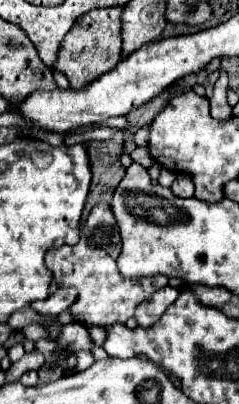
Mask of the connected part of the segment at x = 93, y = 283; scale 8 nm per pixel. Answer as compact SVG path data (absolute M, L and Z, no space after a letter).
M105 202L97 204L91 210L85 226L81 228L81 240L75 246L61 246L57 250L47 252L45 264L51 270L55 284L59 288L77 290L77 300L71 306L73 322L83 324L85 328L91 328L91 326L109 328L117 322L125 324L133 316L135 308L143 300L147 300L147 296L153 296L157 290L167 286L169 278L165 276L123 280L115 264L117 254L119 254L119 230L117 230L109 204Z

